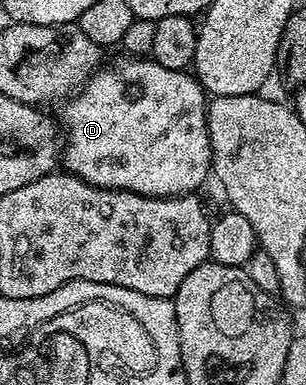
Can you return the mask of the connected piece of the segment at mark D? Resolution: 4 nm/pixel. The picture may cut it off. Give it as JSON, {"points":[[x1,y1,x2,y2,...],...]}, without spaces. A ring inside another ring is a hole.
{"points":[[121,56,118,62,113,62,110,66,108,64,102,65,97,73,77,91,76,95,64,103,64,106,65,111,61,114,62,120,65,121,65,130,63,126,63,166,68,173,81,178,87,184,108,190,126,190,152,198,177,198,181,194,192,194,200,191,199,188,204,184,205,177,207,179,210,177,213,153,209,143,207,120,205,119,207,95,205,89,192,73,163,68,163,64,154,62,149,56]]}

